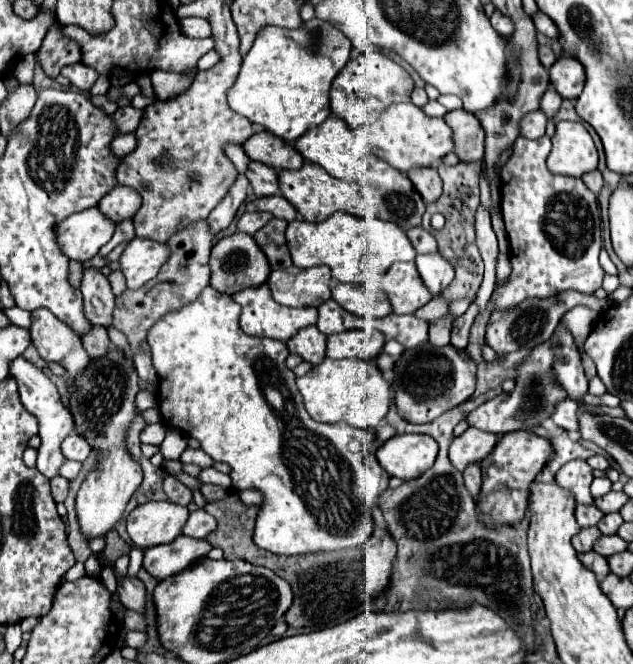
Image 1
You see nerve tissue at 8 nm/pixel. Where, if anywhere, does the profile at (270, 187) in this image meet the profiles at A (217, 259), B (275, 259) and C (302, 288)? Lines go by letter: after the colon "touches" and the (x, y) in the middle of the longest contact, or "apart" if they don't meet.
A: apart
B: apart
C: apart

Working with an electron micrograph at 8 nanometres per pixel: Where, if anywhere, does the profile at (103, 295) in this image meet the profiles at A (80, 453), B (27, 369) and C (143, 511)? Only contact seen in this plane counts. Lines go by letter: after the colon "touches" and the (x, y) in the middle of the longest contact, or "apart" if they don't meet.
A: apart
B: apart
C: apart

